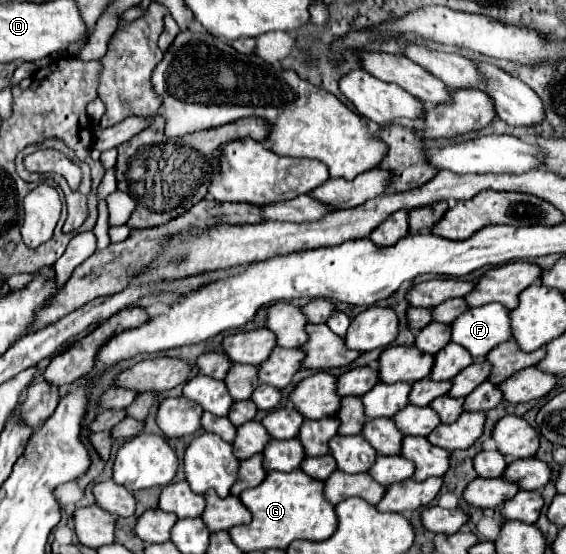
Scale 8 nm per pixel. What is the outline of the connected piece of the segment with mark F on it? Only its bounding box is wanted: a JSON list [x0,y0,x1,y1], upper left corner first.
[450,302,512,360]

